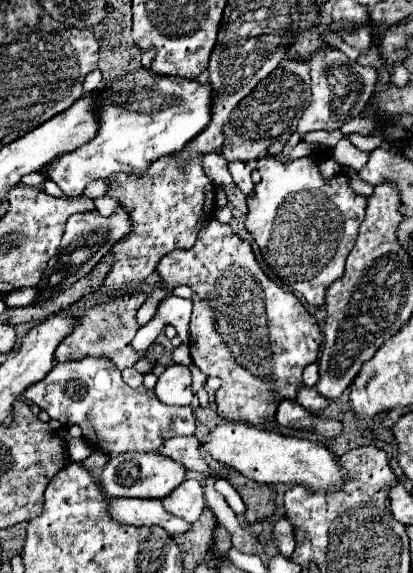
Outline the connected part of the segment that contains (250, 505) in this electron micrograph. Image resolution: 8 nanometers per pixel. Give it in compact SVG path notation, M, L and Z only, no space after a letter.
M224 468L223 470L219 470L219 472L215 472L213 476L223 476L223 478L231 480L231 484L235 488L239 488L241 498L247 504L245 516L247 516L249 522L261 520L261 518L265 518L265 516L269 516L269 514L275 512L275 506L273 506L275 492L269 490L267 486L257 484L257 482L251 482L249 478L237 474L233 468Z

